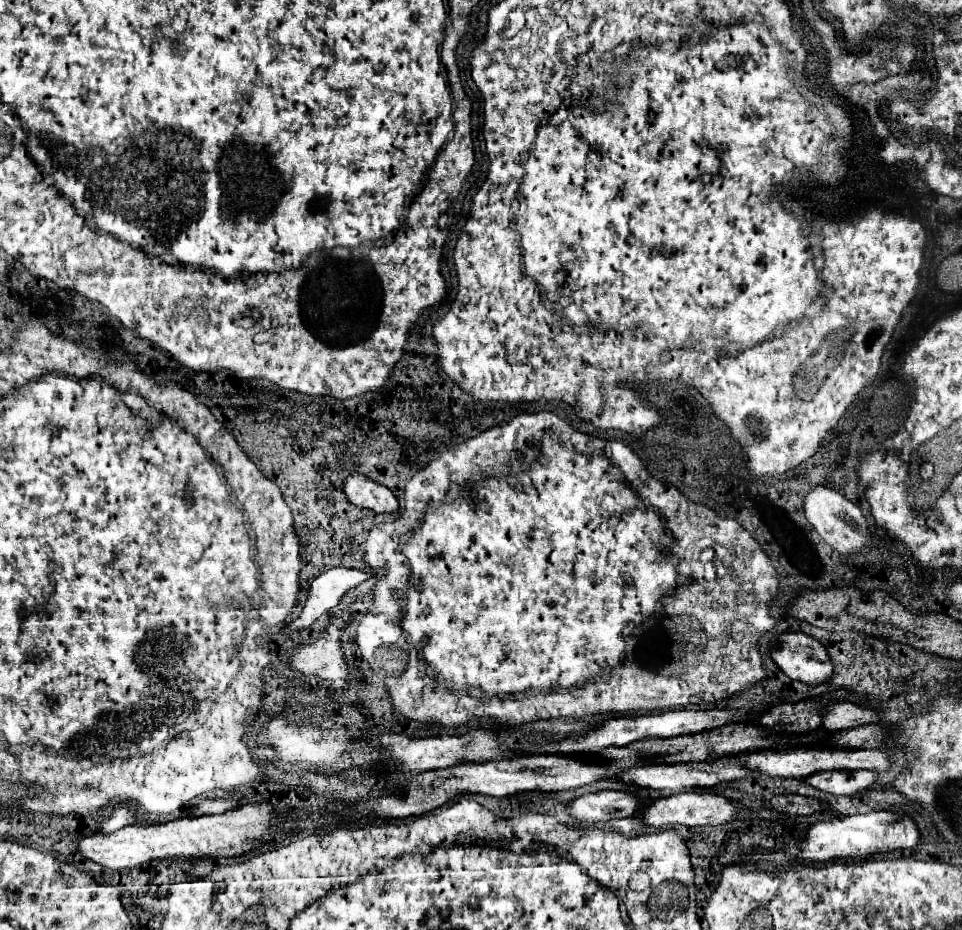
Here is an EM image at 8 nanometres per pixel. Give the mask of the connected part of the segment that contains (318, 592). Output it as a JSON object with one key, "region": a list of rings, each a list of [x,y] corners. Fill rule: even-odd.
{"region":[[[332,568],[314,578],[310,584],[310,594],[306,600],[306,606],[302,614],[294,620],[292,628],[308,628],[314,620],[318,620],[322,614],[328,614],[340,600],[342,596],[350,590],[356,588],[360,582],[368,580],[370,574],[364,570],[352,570],[352,568]]]}

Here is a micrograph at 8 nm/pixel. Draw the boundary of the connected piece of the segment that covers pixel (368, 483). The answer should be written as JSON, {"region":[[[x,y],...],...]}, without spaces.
{"region":[[[354,472],[346,476],[342,490],[346,498],[360,508],[368,508],[374,512],[396,512],[398,510],[398,500],[392,494],[392,490],[370,480],[364,474]]]}

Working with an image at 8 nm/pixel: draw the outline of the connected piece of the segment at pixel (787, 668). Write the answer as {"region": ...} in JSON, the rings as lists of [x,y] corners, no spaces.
{"region":[[[786,632],[780,636],[780,646],[772,652],[780,670],[806,686],[820,686],[834,676],[834,664],[828,650],[812,636]]]}

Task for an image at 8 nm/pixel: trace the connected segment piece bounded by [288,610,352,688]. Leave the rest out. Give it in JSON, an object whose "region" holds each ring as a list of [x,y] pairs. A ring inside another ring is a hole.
{"region":[[[350,610],[332,618],[332,624],[318,636],[318,640],[300,646],[288,666],[306,676],[330,680],[334,688],[346,688],[346,662],[340,650],[340,630],[350,624]]]}

